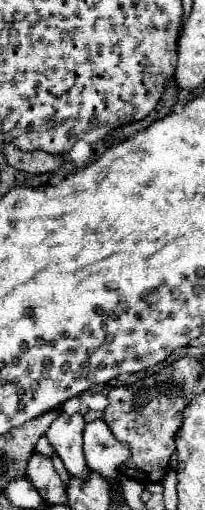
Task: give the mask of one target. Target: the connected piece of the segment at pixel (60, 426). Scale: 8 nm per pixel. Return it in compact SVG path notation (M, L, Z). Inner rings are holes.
M61 411L61 415L51 423L47 439L73 477L89 479L89 467L83 455L83 427L83 415L67 415Z

